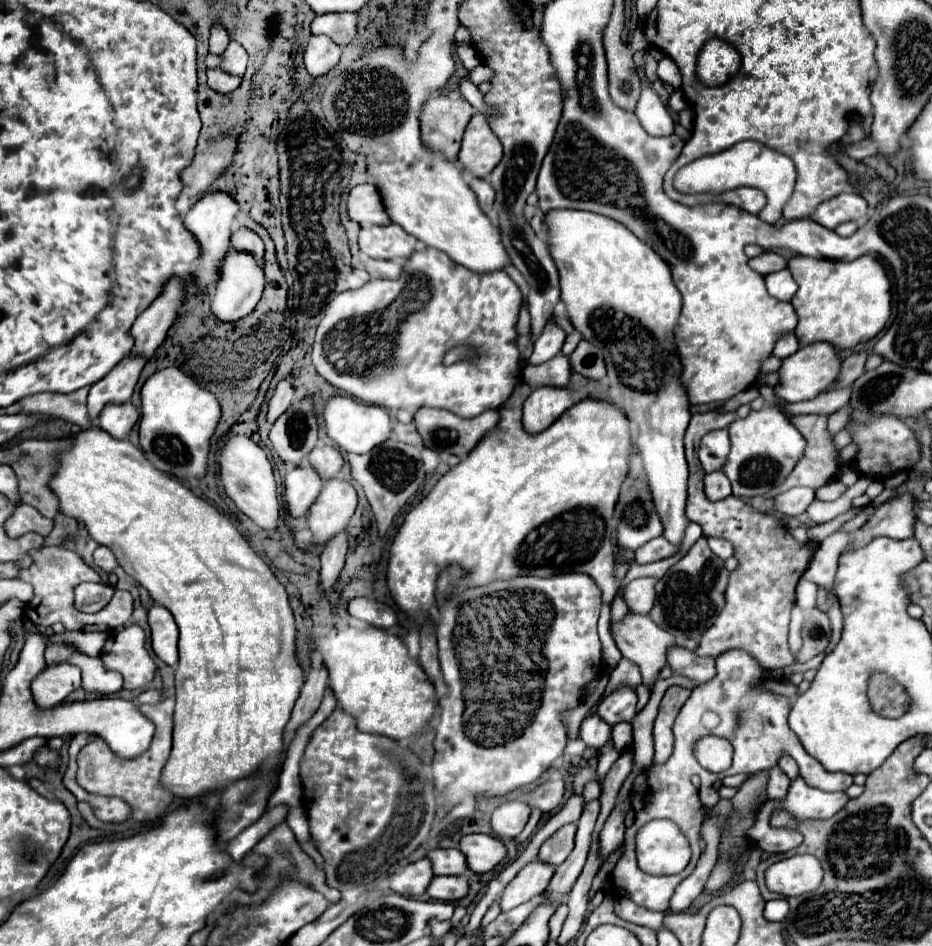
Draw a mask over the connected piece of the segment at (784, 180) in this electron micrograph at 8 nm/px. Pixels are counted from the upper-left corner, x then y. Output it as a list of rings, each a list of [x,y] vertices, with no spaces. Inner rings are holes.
[[[740,141],[722,153],[696,159],[688,167],[682,167],[674,177],[674,187],[680,193],[688,193],[688,195],[696,195],[696,193],[720,195],[724,191],[738,189],[742,185],[758,187],[768,197],[768,205],[760,211],[758,217],[762,221],[776,223],[782,217],[782,207],[792,197],[794,181],[796,181],[796,169],[790,157],[756,141]]]

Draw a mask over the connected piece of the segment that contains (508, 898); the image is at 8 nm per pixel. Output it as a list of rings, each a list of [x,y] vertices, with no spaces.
[[[532,861],[526,867],[520,869],[520,873],[508,883],[500,897],[500,909],[508,911],[514,909],[526,901],[530,901],[534,895],[542,893],[550,879],[554,875],[554,867],[542,861]]]

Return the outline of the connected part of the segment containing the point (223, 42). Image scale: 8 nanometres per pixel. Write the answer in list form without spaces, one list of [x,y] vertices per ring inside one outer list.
[[[214,25],[212,27],[212,35],[210,35],[210,53],[212,55],[220,55],[224,53],[224,49],[228,47],[230,37],[226,33],[226,29],[222,25]]]

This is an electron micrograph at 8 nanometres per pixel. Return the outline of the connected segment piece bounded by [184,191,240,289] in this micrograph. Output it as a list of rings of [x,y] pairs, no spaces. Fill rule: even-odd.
[[[208,191],[204,197],[200,197],[194,207],[186,213],[184,217],[184,225],[196,235],[198,243],[202,245],[202,257],[194,267],[194,277],[196,277],[196,285],[200,285],[200,289],[212,289],[212,285],[216,283],[216,275],[220,269],[220,263],[224,259],[224,253],[230,247],[230,235],[232,235],[232,221],[238,213],[238,203],[224,191]]]

